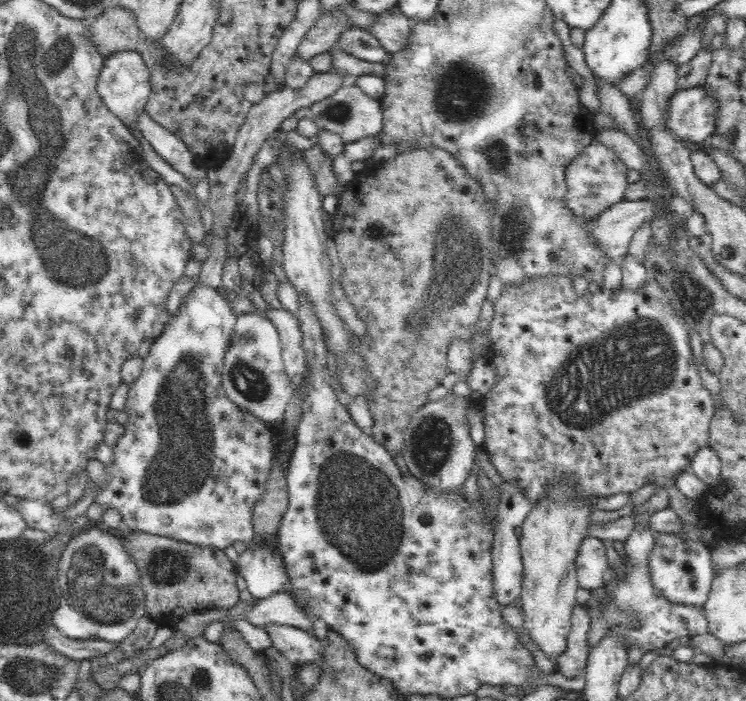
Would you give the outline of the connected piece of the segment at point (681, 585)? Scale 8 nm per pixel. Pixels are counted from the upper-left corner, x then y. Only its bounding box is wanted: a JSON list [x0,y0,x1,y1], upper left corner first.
[647,530,713,607]

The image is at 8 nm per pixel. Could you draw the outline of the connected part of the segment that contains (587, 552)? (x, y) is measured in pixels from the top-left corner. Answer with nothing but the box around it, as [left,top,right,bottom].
[578,537,608,591]

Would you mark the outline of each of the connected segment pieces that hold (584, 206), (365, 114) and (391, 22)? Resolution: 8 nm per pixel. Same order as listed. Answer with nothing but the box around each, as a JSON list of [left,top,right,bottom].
[[562,142,628,222],[309,85,383,143],[372,5,416,58]]

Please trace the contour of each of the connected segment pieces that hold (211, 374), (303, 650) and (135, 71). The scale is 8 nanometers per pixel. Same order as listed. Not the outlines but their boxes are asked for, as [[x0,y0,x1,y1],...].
[[95,282,274,550],[264,621,323,664],[96,50,150,134]]

